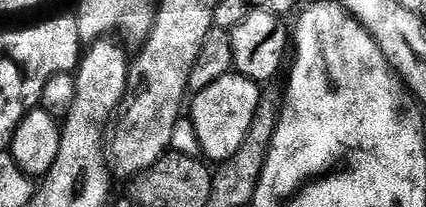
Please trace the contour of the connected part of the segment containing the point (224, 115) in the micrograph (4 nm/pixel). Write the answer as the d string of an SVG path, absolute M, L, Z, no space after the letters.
M231 72L193 95L194 107L191 110L189 107L188 118L190 114L194 121L194 134L198 137L199 148L214 164L227 163L232 156L236 156L236 152L240 152L240 144L244 144L246 137L255 129L260 114L258 105L262 102L262 94L258 90L261 90L259 83L243 74Z

